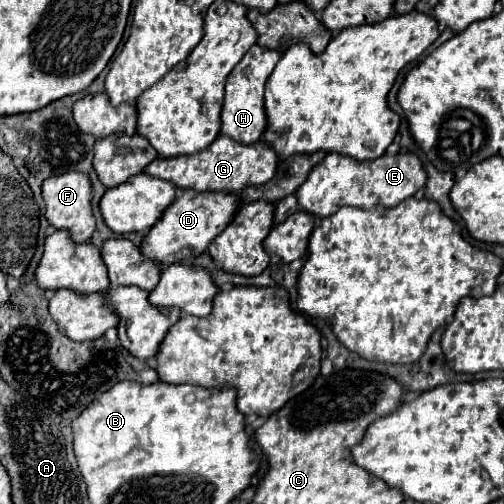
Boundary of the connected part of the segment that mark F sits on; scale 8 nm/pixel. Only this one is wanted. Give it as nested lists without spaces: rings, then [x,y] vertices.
[[[72,171],[72,173],[48,177],[42,185],[42,197],[46,203],[46,219],[50,221],[50,225],[54,225],[56,229],[70,231],[76,243],[84,243],[92,237],[96,229],[96,219],[92,213],[92,183],[86,173]]]

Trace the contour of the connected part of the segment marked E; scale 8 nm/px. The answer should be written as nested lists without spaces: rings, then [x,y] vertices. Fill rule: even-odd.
[[[328,153],[326,159],[312,169],[304,185],[300,185],[296,197],[304,211],[316,217],[328,217],[346,205],[362,207],[362,209],[376,207],[376,205],[394,207],[404,199],[412,197],[418,189],[422,189],[426,185],[426,179],[428,179],[426,169],[414,153],[384,155],[380,159],[372,159],[370,163],[362,163],[348,155]]]

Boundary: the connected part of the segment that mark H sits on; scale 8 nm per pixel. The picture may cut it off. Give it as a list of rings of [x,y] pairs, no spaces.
[[[254,45],[242,57],[242,61],[232,69],[226,81],[226,97],[222,107],[222,131],[220,131],[222,135],[228,135],[238,143],[254,143],[262,137],[268,123],[266,109],[264,109],[264,85],[280,57],[282,53],[276,49]]]

